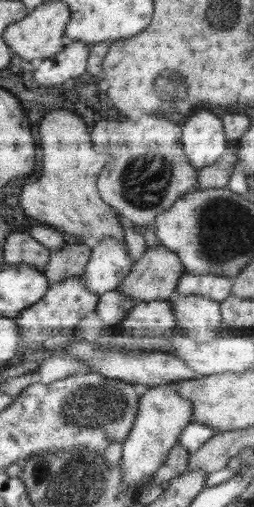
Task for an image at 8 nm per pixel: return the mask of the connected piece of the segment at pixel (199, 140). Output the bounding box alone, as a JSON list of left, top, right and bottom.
[182,111,228,170]

